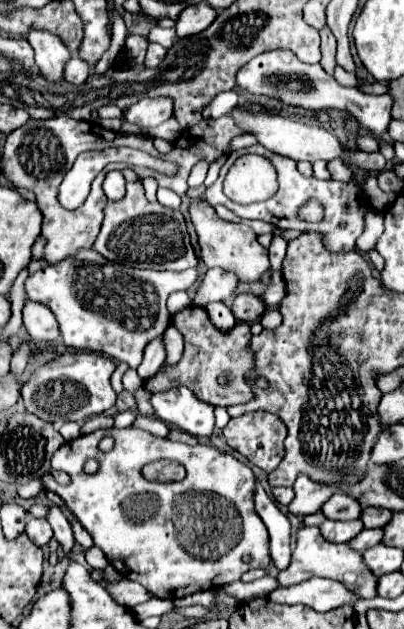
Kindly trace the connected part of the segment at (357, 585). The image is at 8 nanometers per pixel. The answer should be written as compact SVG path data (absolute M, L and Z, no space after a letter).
M301 527L297 531L293 561L285 571L281 571L281 577L283 577L283 583L299 583L299 581L305 581L311 577L327 577L327 579L341 581L345 587L359 593L361 597L377 595L377 577L373 577L373 573L369 573L369 567L365 565L363 555L359 551L349 549L347 543L335 545L335 543L325 541L321 537L319 527Z

